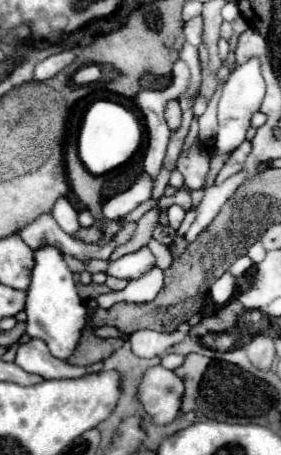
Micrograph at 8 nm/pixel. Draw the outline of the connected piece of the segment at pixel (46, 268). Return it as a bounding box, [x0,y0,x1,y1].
[26,245,88,361]

